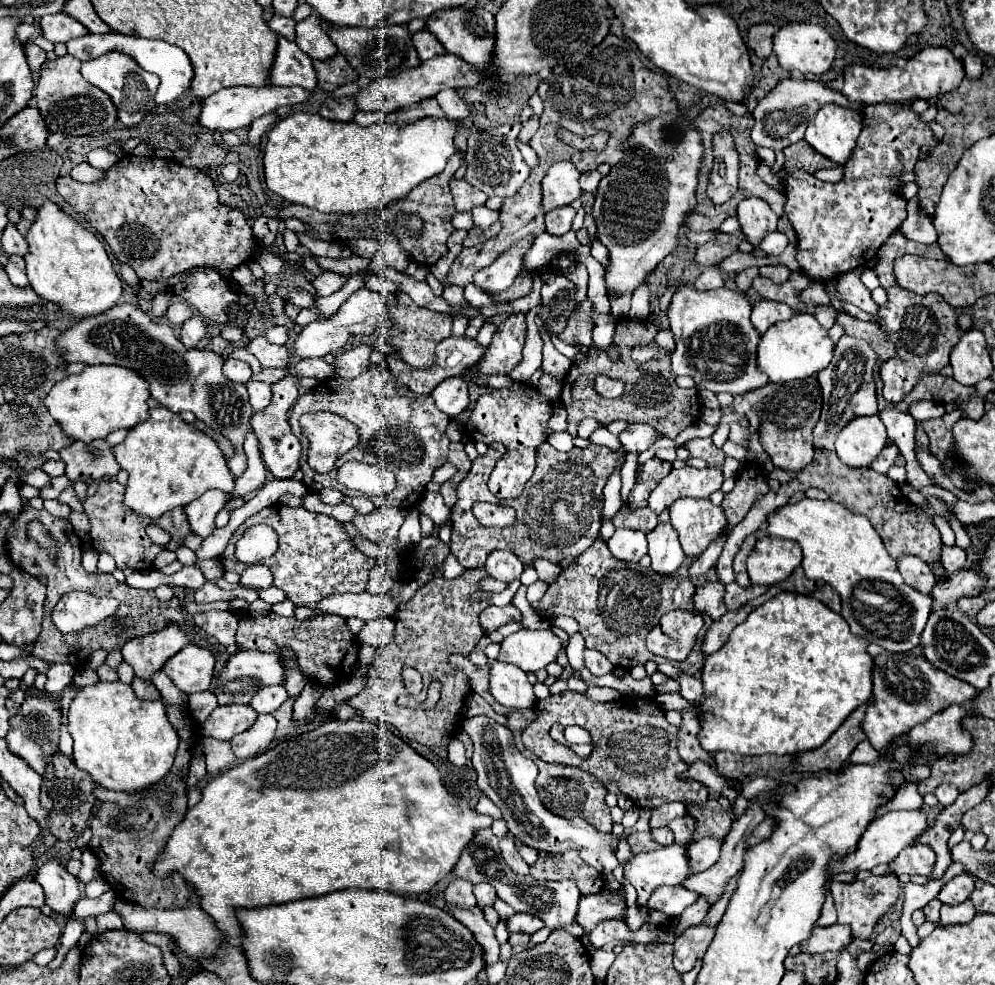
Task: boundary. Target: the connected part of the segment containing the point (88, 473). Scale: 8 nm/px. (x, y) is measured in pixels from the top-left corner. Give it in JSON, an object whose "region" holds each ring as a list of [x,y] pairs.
{"region":[[[81,441],[59,449],[59,455],[67,463],[67,477],[71,481],[101,479],[103,475],[117,475],[119,463],[107,441],[93,441],[93,445],[81,445]]]}

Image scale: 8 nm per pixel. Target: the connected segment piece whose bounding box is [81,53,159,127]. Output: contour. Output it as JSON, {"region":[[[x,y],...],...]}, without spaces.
{"region":[[[107,53],[105,57],[85,61],[81,67],[81,73],[91,85],[99,87],[101,91],[105,91],[111,97],[113,105],[117,107],[117,121],[123,123],[125,127],[133,127],[133,125],[141,123],[141,119],[147,115],[147,111],[155,105],[159,77],[145,73],[135,61],[129,61],[129,57],[125,57],[123,53]]]}

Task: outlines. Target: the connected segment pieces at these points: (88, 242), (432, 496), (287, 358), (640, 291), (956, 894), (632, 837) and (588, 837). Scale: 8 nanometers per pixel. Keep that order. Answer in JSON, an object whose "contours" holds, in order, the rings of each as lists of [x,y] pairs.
{"contours":[[[[43,201],[37,209],[37,217],[29,227],[25,241],[29,245],[23,255],[27,263],[27,277],[33,291],[75,317],[89,317],[111,309],[121,293],[121,279],[117,277],[113,263],[103,243],[73,217],[65,215],[53,201]]],[[[425,491],[417,503],[417,509],[425,515],[429,515],[433,519],[433,523],[437,527],[445,525],[451,517],[451,509],[443,503],[443,497],[439,493],[433,493],[433,491]]],[[[255,337],[247,349],[261,361],[263,367],[289,367],[295,357],[287,345],[273,345],[267,337]]],[[[641,283],[641,285],[633,291],[629,317],[631,317],[631,319],[647,319],[649,313],[651,313],[651,311],[649,311],[649,291],[647,291],[647,283]]],[[[957,875],[949,883],[943,885],[943,889],[941,889],[941,893],[939,893],[937,899],[941,903],[947,903],[947,905],[959,905],[959,903],[963,903],[963,901],[967,901],[971,897],[973,887],[975,887],[973,877],[969,877],[969,875]]],[[[631,831],[631,833],[627,835],[627,843],[629,843],[633,855],[659,847],[659,845],[653,845],[653,841],[651,841],[651,837],[647,837],[647,833],[639,833],[639,831]]],[[[477,715],[477,717],[469,717],[463,721],[463,731],[471,737],[473,745],[475,745],[475,751],[473,751],[473,769],[477,771],[477,785],[479,789],[501,809],[503,813],[503,819],[509,827],[509,831],[527,847],[533,847],[537,849],[539,853],[565,853],[569,849],[577,849],[577,851],[583,851],[583,859],[593,865],[595,869],[615,869],[617,867],[617,857],[613,855],[611,851],[611,833],[597,833],[587,821],[575,817],[575,819],[565,819],[565,817],[559,817],[555,813],[551,813],[549,809],[543,807],[539,795],[537,795],[537,789],[535,789],[535,777],[537,777],[537,765],[531,761],[531,759],[525,759],[513,745],[513,735],[507,727],[495,723],[493,719],[485,717],[485,715]]]]}

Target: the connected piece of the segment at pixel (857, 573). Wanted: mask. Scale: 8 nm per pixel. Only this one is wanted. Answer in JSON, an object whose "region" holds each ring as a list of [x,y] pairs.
{"region":[[[803,499],[771,513],[767,521],[769,535],[793,539],[801,545],[805,575],[823,579],[841,595],[841,617],[853,635],[893,653],[911,651],[919,645],[933,599],[903,581],[895,559],[891,559],[881,537],[863,515],[849,513],[831,499]]]}

